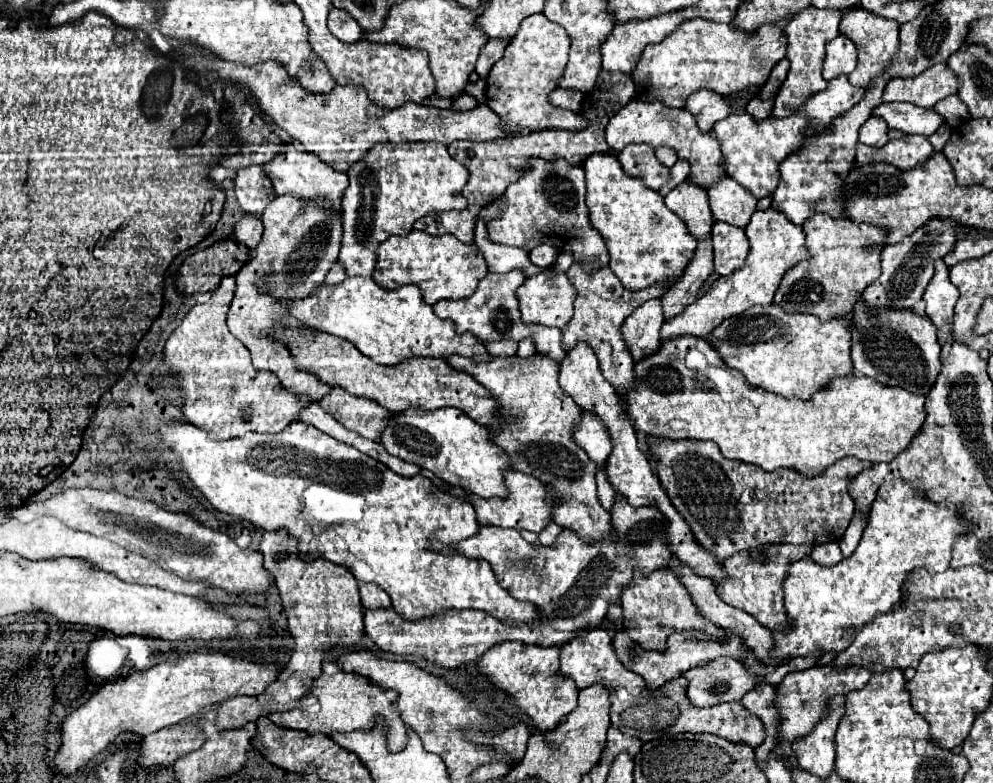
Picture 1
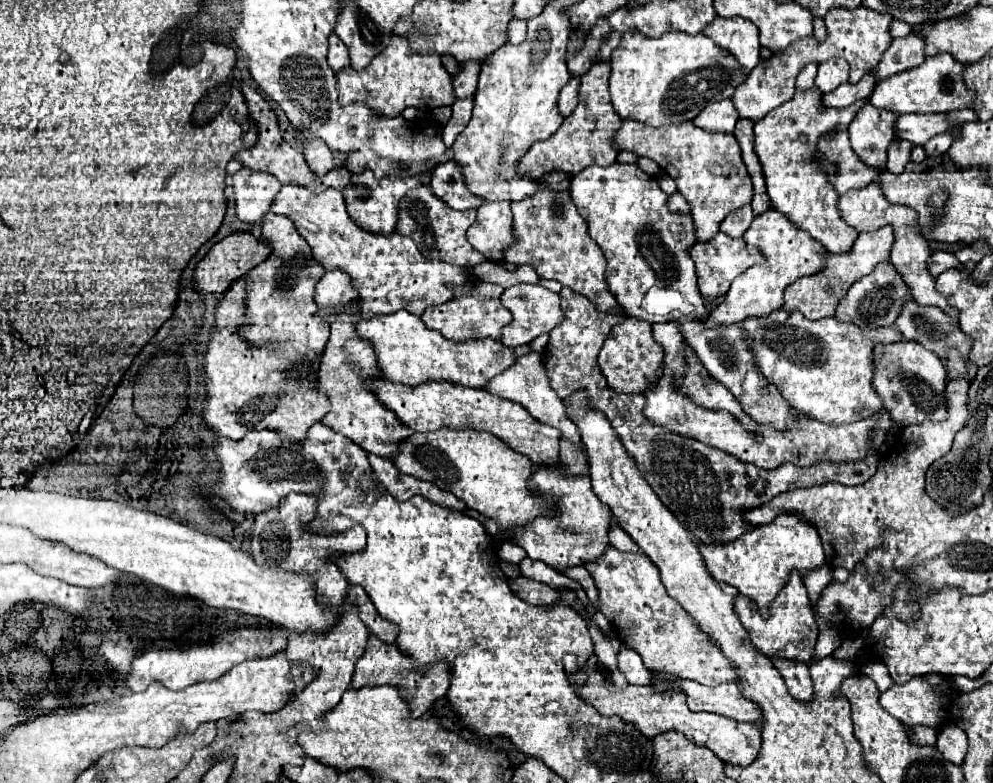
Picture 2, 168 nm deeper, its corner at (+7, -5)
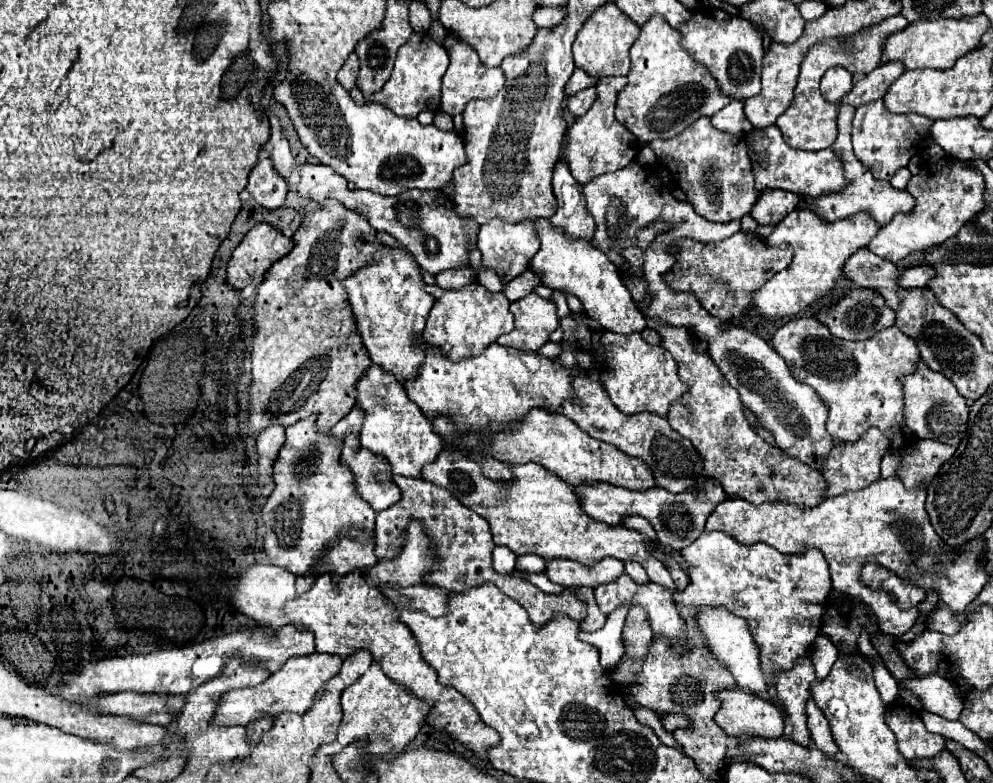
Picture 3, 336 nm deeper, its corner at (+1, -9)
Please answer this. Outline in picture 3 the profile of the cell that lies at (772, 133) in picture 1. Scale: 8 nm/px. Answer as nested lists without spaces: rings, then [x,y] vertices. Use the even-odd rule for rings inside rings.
[[[890,61],[890,63],[882,63],[878,65],[872,73],[864,75],[864,79],[856,81],[852,91],[846,93],[838,105],[852,105],[852,107],[860,107],[864,103],[882,99],[886,95],[886,89],[892,85],[894,79],[898,79],[904,73],[904,65],[900,61]]]

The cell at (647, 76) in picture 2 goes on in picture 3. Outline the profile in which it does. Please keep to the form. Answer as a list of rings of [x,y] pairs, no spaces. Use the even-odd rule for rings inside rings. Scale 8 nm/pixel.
[[[658,15],[652,17],[640,31],[640,37],[630,47],[632,67],[628,85],[618,93],[616,119],[624,123],[640,143],[652,139],[670,139],[682,133],[700,117],[712,117],[734,97],[724,95],[712,73],[696,61],[680,43],[680,31],[668,27]]]

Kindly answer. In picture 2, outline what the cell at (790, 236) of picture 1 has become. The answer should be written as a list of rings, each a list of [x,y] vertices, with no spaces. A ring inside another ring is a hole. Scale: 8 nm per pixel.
[[[768,209],[766,213],[754,217],[752,225],[744,233],[744,241],[748,245],[758,245],[762,255],[766,257],[764,263],[758,263],[756,267],[744,271],[738,275],[726,293],[726,301],[720,303],[710,317],[704,321],[708,327],[716,325],[732,325],[738,321],[744,321],[748,317],[766,317],[772,311],[780,309],[784,305],[784,289],[792,285],[796,279],[806,275],[816,275],[824,267],[826,249],[822,243],[806,235],[806,231],[798,231],[790,219],[786,219],[782,213]]]

